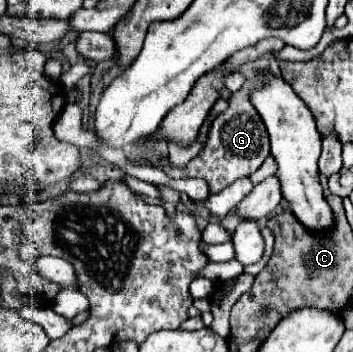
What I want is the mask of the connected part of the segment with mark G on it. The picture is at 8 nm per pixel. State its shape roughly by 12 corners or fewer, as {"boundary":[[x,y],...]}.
{"boundary":[[248,77],[210,127],[204,151],[168,177],[202,177],[210,193],[252,175],[270,137]]}

